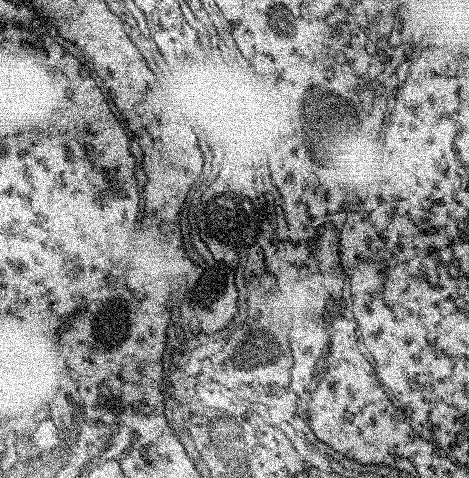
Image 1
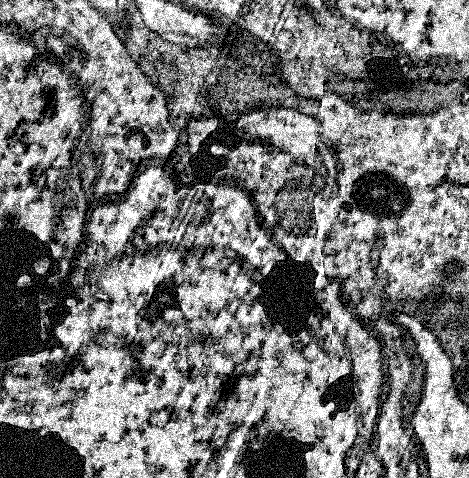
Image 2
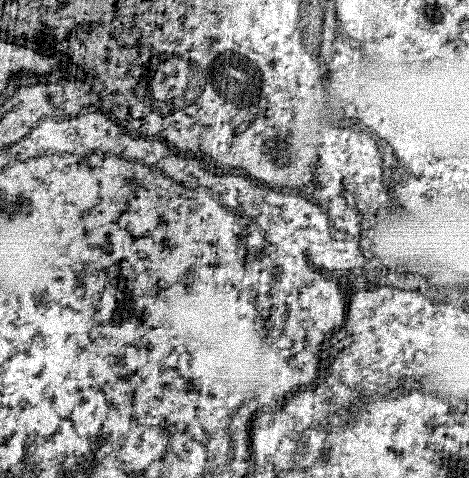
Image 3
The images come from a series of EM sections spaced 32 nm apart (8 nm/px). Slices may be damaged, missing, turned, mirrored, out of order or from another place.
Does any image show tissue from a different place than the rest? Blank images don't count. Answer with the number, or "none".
1

